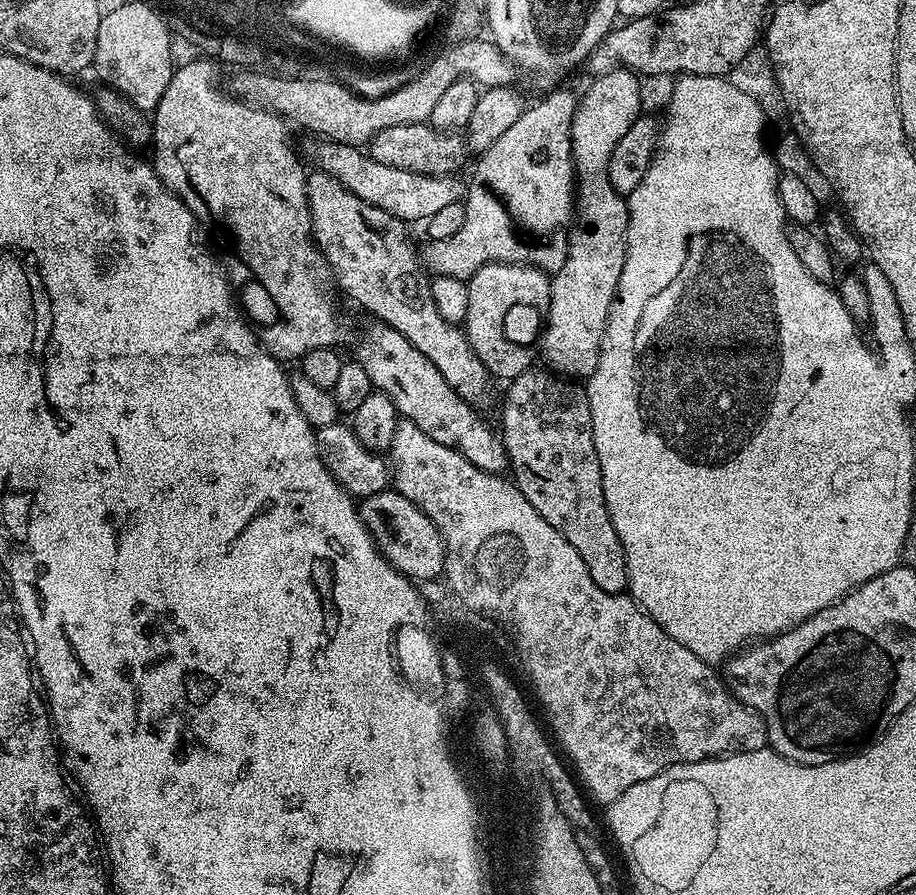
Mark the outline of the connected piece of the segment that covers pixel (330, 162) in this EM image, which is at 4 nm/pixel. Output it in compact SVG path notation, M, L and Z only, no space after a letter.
M331 142L317 144L320 145L316 148L315 167L319 171L335 176L336 181L359 200L370 202L370 206L378 206L399 220L427 222L434 214L438 214L438 210L461 203L466 195L465 181L463 179L460 181L459 175L414 174L410 170L398 170L398 166L386 166L383 162L378 162L371 154L355 144Z

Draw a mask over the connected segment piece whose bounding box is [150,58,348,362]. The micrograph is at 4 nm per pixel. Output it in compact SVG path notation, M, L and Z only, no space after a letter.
M208 58L198 59L200 60L192 60L189 64L182 65L181 68L179 65L173 71L170 86L166 86L166 94L162 94L162 102L158 102L156 111L151 113L152 138L150 149L152 148L152 156L150 155L150 163L155 168L161 182L192 211L192 215L196 217L197 225L204 227L205 224L224 243L224 248L228 251L229 265L227 264L227 267L230 269L230 280L238 289L238 303L243 315L256 329L260 343L277 360L296 362L301 356L310 354L310 350L341 346L340 344L344 344L348 340L348 328L340 321L340 316L336 313L336 304L332 301L332 288L334 290L332 270L328 267L326 258L320 253L320 247L312 239L312 215L308 209L308 178L306 167L304 168L303 162L300 161L300 156L296 153L296 144L292 141L293 129L284 117L277 116L274 112L268 112L265 108L256 108L253 104L245 104L243 100L227 91L224 93L216 85L216 79L220 76L219 70L215 68L217 65Z

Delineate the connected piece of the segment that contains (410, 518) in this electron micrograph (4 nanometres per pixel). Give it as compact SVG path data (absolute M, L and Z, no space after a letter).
M389 490L373 496L365 496L359 501L358 511L372 541L394 567L413 582L420 580L440 580L444 575L444 539L442 534L402 493Z

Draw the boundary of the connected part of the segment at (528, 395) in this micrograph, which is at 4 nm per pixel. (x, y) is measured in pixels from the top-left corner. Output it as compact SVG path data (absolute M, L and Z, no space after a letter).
M533 366L518 374L518 378L507 385L508 393L504 396L504 417L498 423L498 428L508 455L511 479L530 506L534 506L534 510L538 510L538 514L542 514L542 518L546 518L546 522L550 522L550 526L554 526L554 530L558 530L558 534L562 534L562 538L566 538L566 542L578 550L596 585L610 594L621 595L628 587L626 554L606 506L602 470L594 450L588 393L581 385L580 388L576 385L579 383L539 367Z

